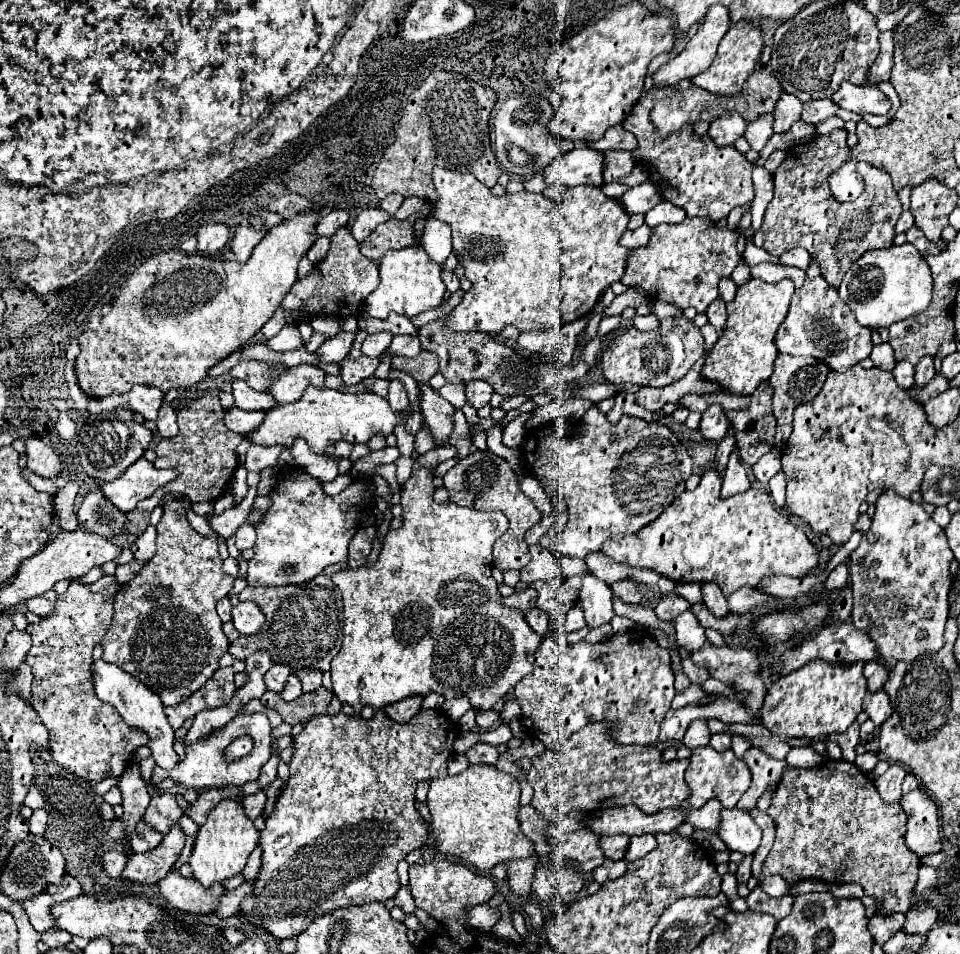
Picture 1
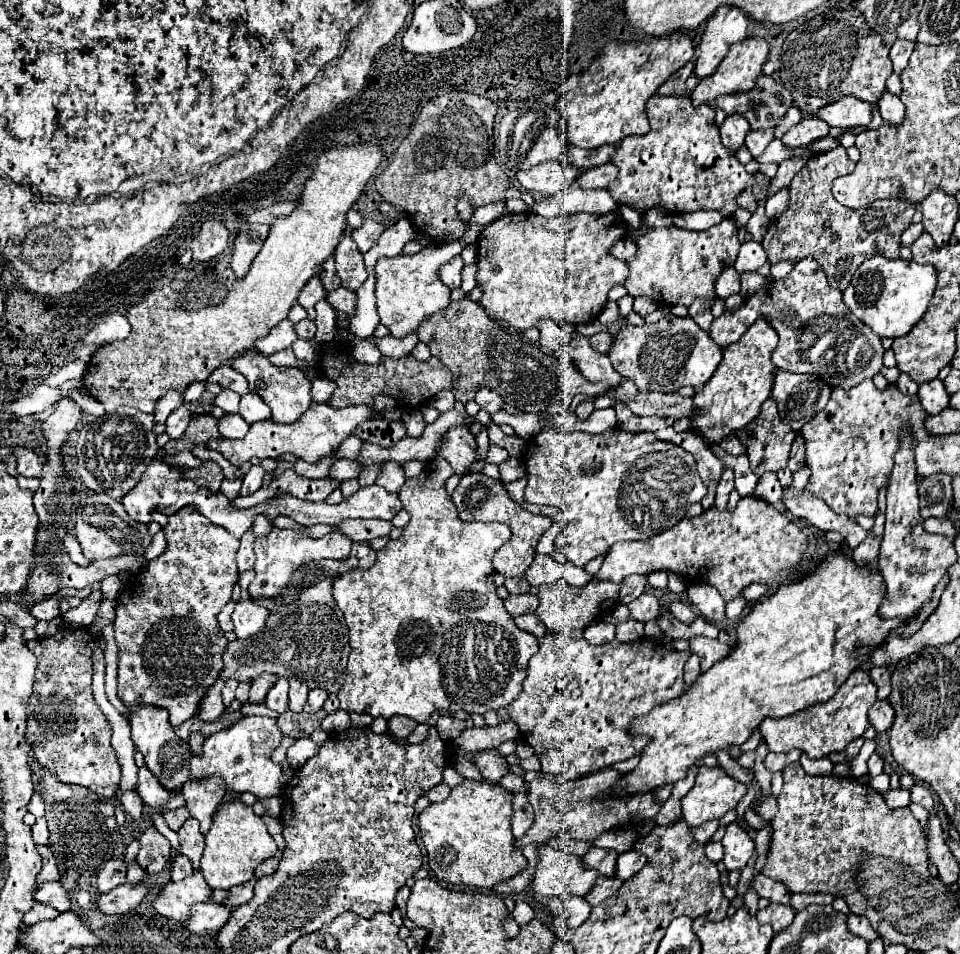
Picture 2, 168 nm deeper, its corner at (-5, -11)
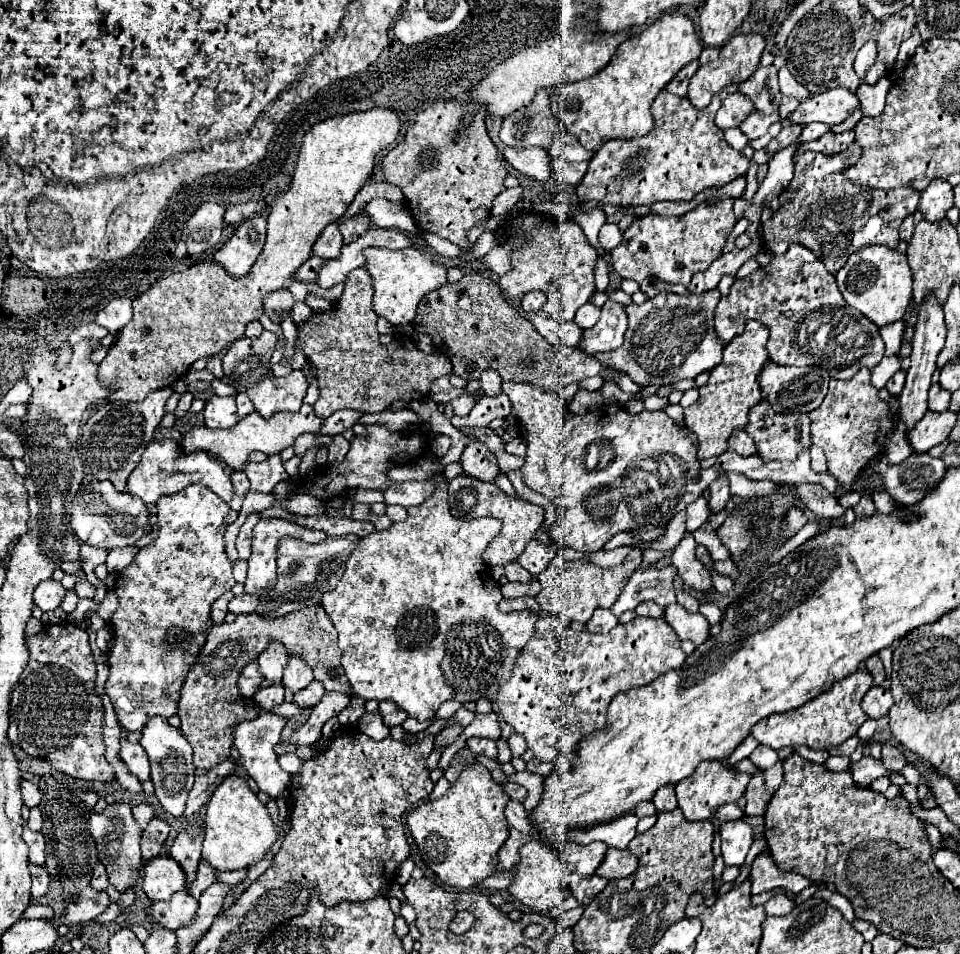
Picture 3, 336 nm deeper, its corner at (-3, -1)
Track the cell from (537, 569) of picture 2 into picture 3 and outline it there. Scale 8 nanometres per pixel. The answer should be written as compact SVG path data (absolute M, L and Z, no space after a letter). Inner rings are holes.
M529 541L527 543L527 547L525 547L525 551L519 555L519 563L531 573L531 575L539 575L553 559L555 559L555 555L557 555L557 551L553 549L553 547L547 547L547 545L543 545L543 543L539 543L539 541Z

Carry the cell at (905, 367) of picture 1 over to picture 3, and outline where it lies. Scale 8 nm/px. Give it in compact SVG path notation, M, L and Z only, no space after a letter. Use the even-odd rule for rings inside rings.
M899 369L899 371L897 371L897 373L887 381L885 387L887 387L887 391L889 391L891 395L897 397L897 395L901 393L901 389L903 389L903 381L905 381L905 371Z

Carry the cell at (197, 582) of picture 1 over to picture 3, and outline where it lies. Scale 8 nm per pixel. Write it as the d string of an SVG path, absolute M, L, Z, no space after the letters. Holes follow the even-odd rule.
M189 485L181 493L161 497L157 501L159 537L151 545L145 545L135 561L117 575L115 593L119 607L109 623L115 643L109 651L111 673L105 683L105 693L113 701L119 723L129 731L141 729L153 715L177 715L181 687L189 669L197 663L207 631L213 625L211 605L235 585L233 565L227 559L223 541L229 511L231 507L203 485Z

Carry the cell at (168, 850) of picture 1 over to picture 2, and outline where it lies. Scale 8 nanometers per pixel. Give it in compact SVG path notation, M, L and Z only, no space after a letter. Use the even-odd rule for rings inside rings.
M123 883L121 887L115 887L113 891L99 895L95 903L103 915L123 915L129 913L133 907L137 907L147 893L149 887L145 883L139 885Z

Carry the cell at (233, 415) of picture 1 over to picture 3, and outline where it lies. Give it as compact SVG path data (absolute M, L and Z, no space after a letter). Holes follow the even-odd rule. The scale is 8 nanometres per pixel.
M211 397L203 409L205 425L211 429L229 429L237 423L237 407L233 397Z

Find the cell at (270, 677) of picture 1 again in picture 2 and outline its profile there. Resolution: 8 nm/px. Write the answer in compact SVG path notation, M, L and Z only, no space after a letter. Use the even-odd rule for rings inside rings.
M279 679L277 685L267 693L265 697L265 705L277 713L285 713L289 709L287 703L287 691L289 691L289 683L285 679Z

